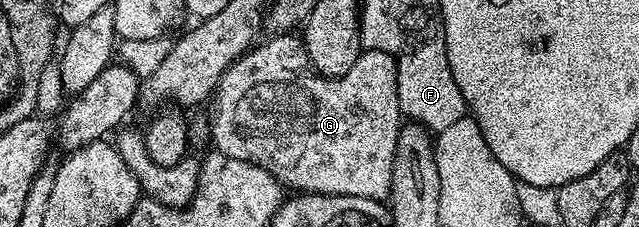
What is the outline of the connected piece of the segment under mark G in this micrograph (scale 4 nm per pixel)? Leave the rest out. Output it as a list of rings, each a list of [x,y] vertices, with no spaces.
[[[275,34],[272,40],[264,39],[256,43],[251,51],[236,60],[231,68],[219,79],[219,87],[215,89],[213,105],[215,117],[209,120],[209,140],[214,151],[225,154],[229,158],[241,158],[241,162],[253,162],[253,166],[261,166],[261,170],[269,170],[273,178],[277,178],[284,189],[294,190],[299,194],[316,192],[322,196],[356,196],[370,200],[386,201],[391,195],[391,179],[393,178],[393,158],[397,150],[397,138],[401,127],[401,115],[398,108],[398,66],[395,59],[381,50],[364,50],[360,52],[357,62],[344,76],[321,76],[311,65],[309,54],[305,50],[302,39],[295,34]]]

